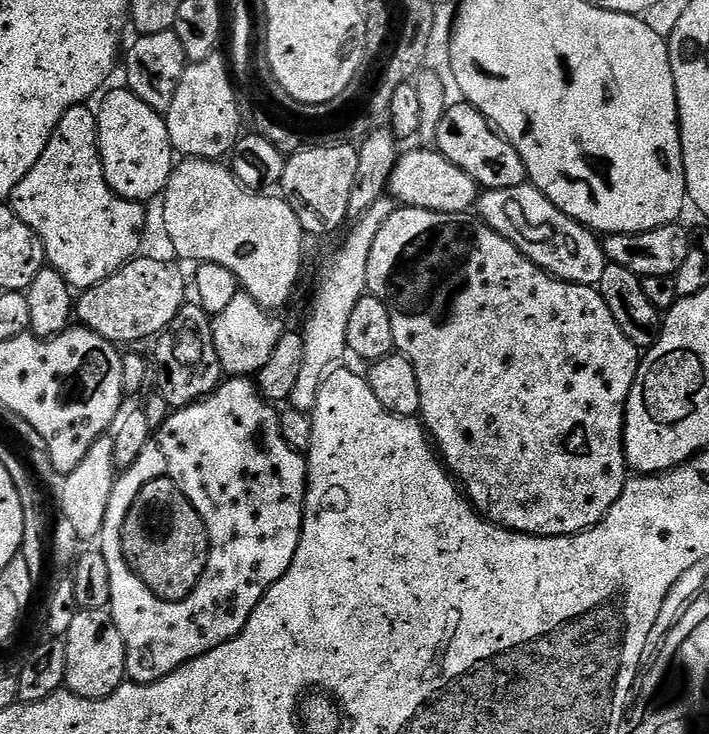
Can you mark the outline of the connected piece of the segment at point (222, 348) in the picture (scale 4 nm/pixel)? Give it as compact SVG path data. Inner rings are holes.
M246 294L238 295L222 314L214 317L212 322L212 337L218 350L218 358L222 362L225 373L232 378L248 378L260 372L262 366L274 354L274 346L278 346L282 335L282 327L275 320L269 309L261 308L254 298Z

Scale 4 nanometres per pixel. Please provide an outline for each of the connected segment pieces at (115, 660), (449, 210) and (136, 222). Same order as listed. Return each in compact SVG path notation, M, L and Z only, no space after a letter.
M81 608L74 614L74 622L70 622L70 630L63 637L66 648L66 670L63 687L72 692L78 698L90 698L91 700L105 700L114 694L126 682L128 663L126 662L126 643L122 634L118 634L118 626L112 621L111 611L99 608L90 610Z
M416 146L413 152L399 157L388 183L388 192L397 205L405 208L434 210L442 214L471 213L478 197L478 185L466 170L454 166L439 152L428 146Z
M79 104L66 114L62 114L62 122L50 134L50 142L46 142L46 150L42 150L42 158L34 162L34 170L14 186L10 197L10 206L34 234L44 247L45 261L73 290L93 288L98 282L110 278L122 266L140 256L140 243L147 222L145 205L138 200L123 200L106 182L106 174L100 157L100 139L96 125L96 112L88 104Z

